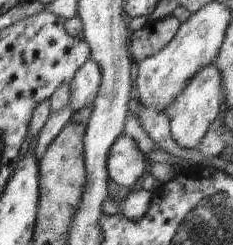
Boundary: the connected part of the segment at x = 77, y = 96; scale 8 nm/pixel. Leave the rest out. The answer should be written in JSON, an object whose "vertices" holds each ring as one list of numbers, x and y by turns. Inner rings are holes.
{"vertices":[[89,59,75,73,73,80,70,82,70,107,77,112,81,108,91,106,96,99,102,74,97,63,93,59]]}

